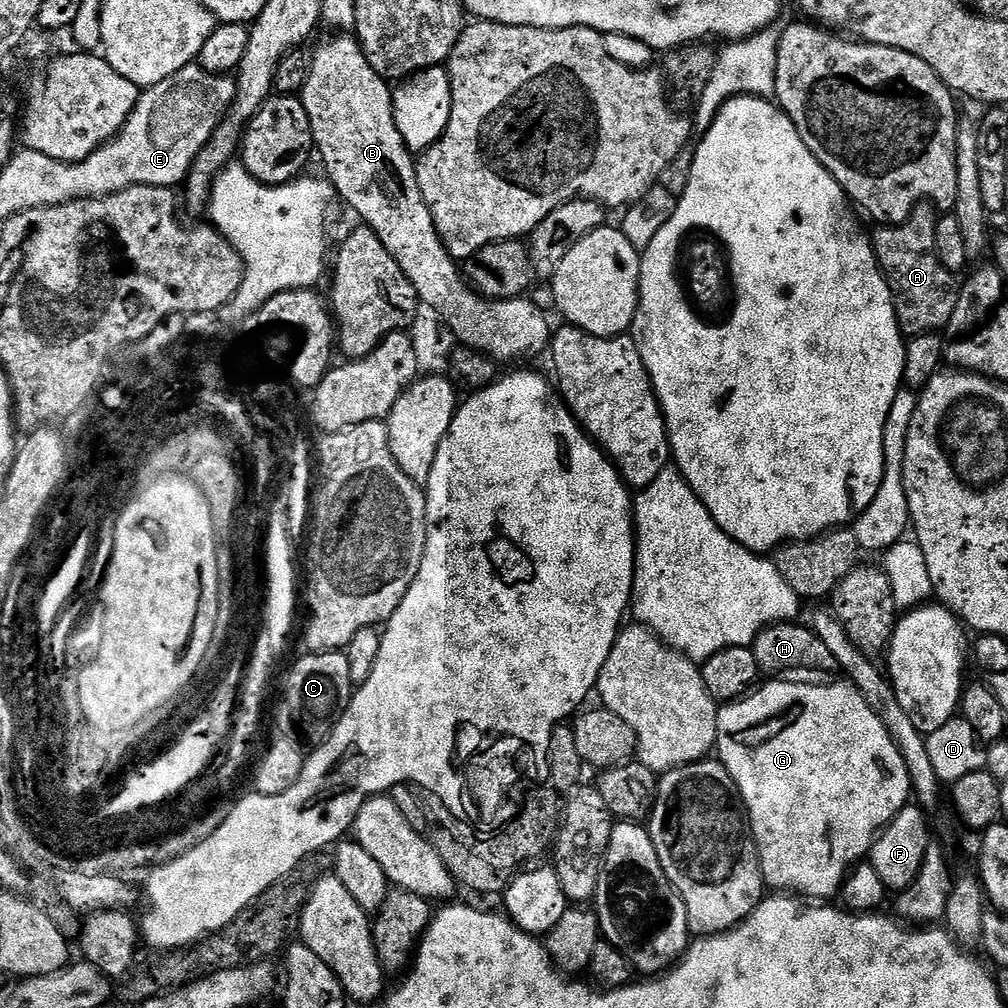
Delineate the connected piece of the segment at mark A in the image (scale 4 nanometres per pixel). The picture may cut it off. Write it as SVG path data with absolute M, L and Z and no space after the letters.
M925 202L914 209L906 222L880 226L875 229L877 232L871 233L872 246L876 249L880 271L887 278L892 291L896 320L900 323L901 332L908 338L947 329L962 291L957 273L946 270L946 266L938 262L934 246L937 219L937 209Z

